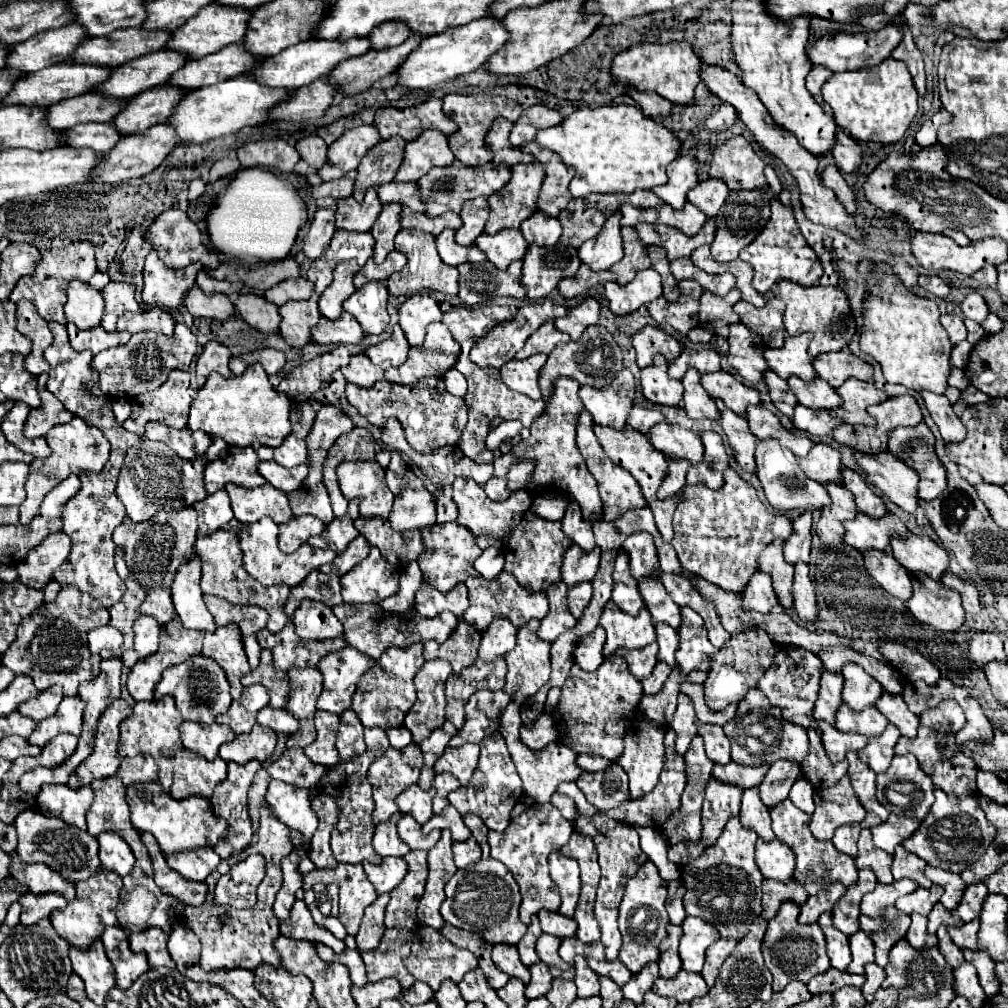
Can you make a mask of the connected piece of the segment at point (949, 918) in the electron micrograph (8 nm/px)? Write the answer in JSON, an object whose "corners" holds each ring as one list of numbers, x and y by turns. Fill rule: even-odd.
{"corners":[[940,902,928,914,928,932,930,934,934,934,940,926,960,926,960,924,962,924,962,920,958,920,958,916,954,916,952,912,948,912]]}

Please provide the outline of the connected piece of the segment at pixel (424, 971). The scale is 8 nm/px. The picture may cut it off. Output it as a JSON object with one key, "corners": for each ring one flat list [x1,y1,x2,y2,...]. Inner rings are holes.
{"corners":[[418,926,418,928,416,928,416,932,414,932,414,942,412,942,412,952,410,952,410,956,404,960,404,964,406,964,408,972,410,972,416,980,426,982,426,984,432,988,432,992,436,992,444,980,452,980,452,982,458,984,468,970,478,968,478,960,476,960,476,956,474,956,472,952,462,950,462,948,456,948,456,946,450,944,438,930,426,928,426,926]]}

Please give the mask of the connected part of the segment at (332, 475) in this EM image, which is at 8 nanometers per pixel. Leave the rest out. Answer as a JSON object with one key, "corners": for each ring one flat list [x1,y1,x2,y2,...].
{"corners":[[354,428,352,432,340,436,336,444,328,450,328,458,324,462,324,484,330,494,334,516,342,516,348,508,346,498,342,496,336,480,336,466,344,460,374,460,374,438,366,428]]}

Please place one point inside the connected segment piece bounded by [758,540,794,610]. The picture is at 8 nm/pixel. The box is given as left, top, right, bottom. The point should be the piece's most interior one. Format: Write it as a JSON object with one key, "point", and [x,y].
{"point":[771,561]}

